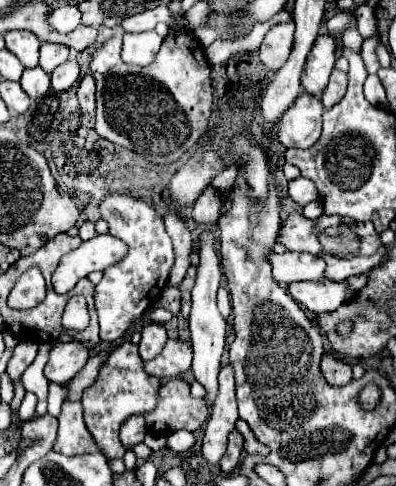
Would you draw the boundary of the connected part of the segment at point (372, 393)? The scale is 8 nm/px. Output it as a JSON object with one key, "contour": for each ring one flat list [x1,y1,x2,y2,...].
{"contour":[[368,385,364,391,362,391,362,395,360,395,360,399,362,399,362,405,368,405,368,409,372,409,374,405,376,405,376,401,378,401,378,389,374,387,374,385]]}

